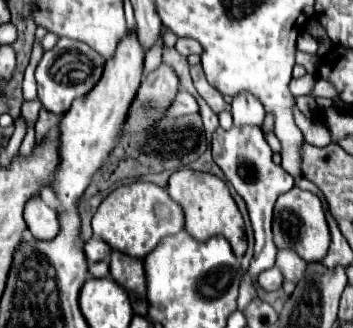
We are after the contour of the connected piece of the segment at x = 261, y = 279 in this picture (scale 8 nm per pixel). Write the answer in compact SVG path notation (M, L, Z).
M276 266L258 276L258 284L264 290L278 290L282 286L282 282L284 282L284 278L282 278L282 274L280 274L280 270Z

